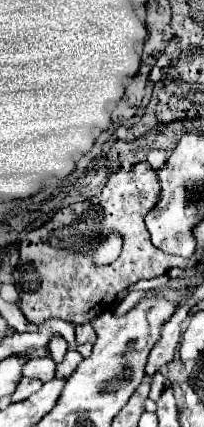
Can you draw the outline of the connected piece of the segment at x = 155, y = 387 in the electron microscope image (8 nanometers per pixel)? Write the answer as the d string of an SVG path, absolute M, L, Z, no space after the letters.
M159 371L159 373L155 373L155 375L151 377L151 393L149 393L149 397L151 397L153 401L157 401L159 395L163 393L163 389L165 389L165 377L163 377L163 373Z

